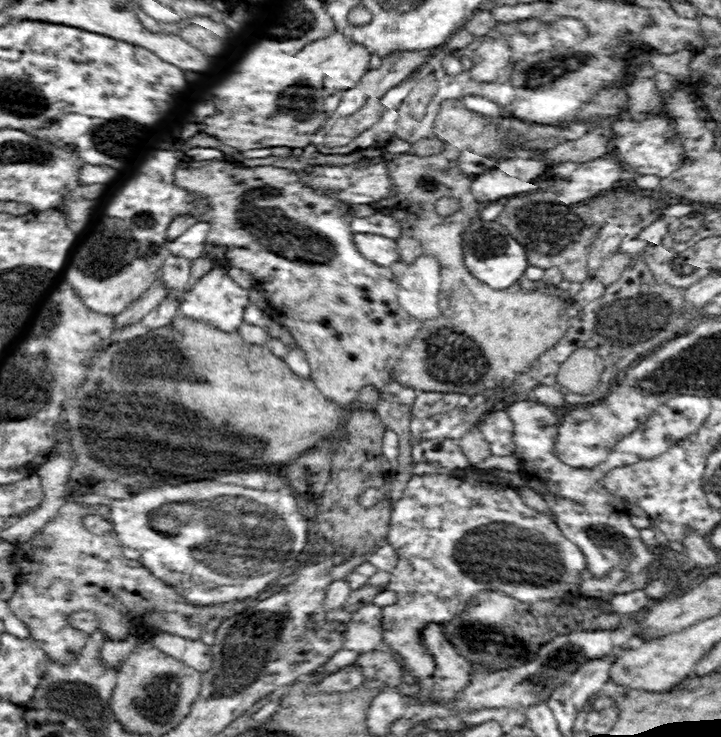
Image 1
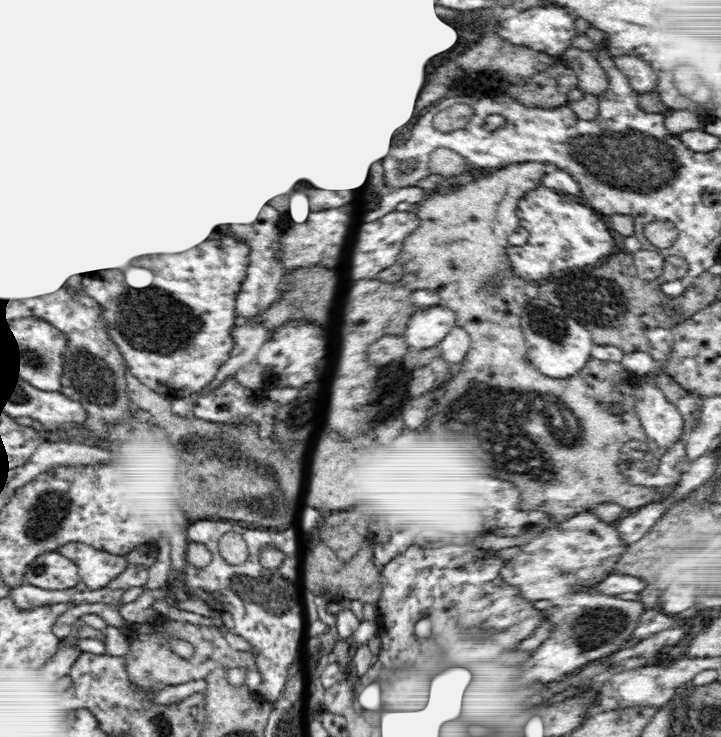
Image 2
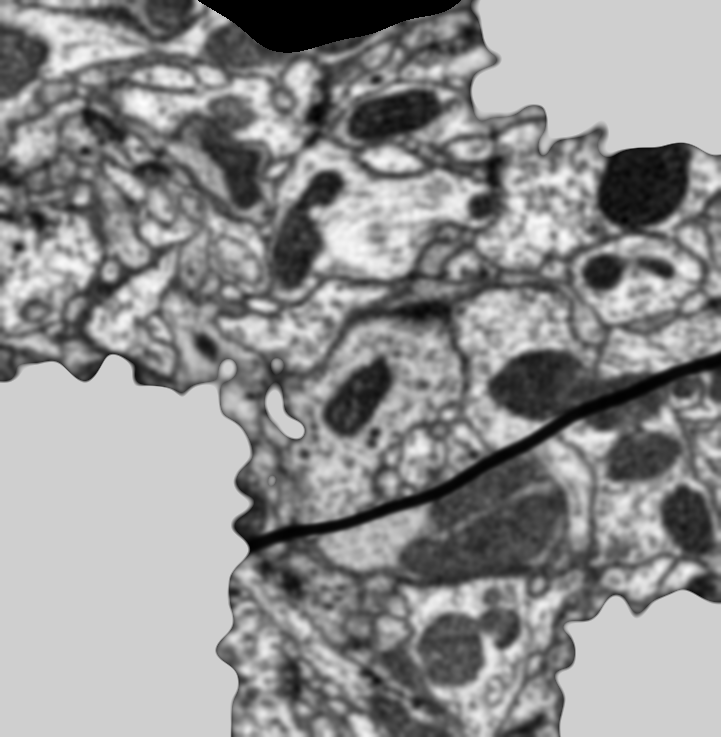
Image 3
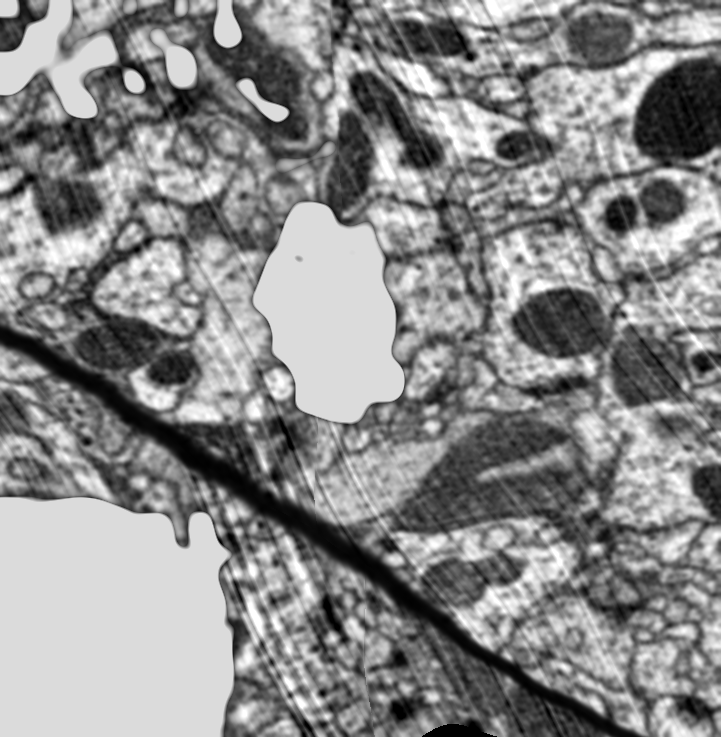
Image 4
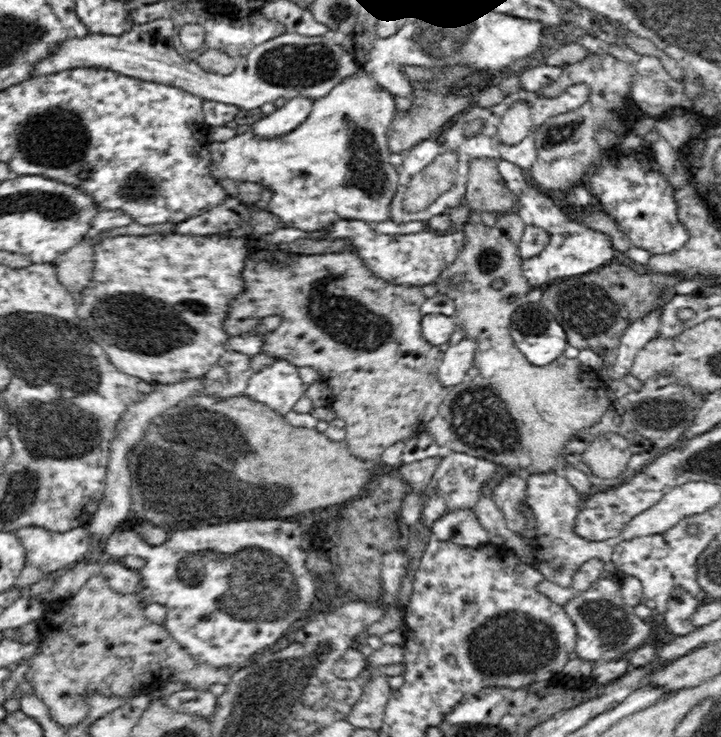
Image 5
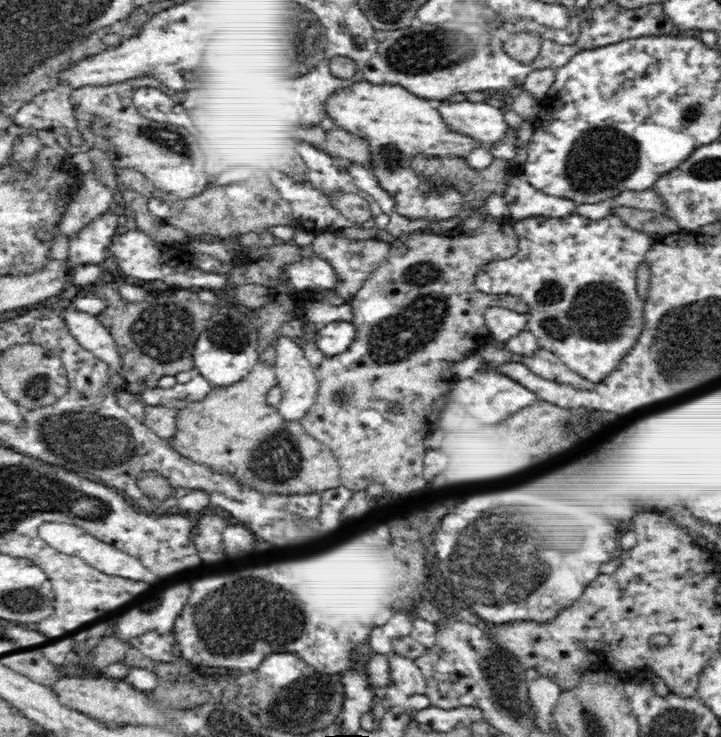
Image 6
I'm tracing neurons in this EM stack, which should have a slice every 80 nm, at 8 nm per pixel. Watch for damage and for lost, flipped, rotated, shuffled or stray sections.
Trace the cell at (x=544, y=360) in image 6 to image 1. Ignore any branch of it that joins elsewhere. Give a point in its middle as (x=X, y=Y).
(x=158, y=292)

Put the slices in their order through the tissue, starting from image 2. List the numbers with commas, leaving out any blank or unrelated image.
2, 4, 3, 5, 1, 6

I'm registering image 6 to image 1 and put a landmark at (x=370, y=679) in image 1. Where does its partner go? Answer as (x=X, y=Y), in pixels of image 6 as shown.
(x=411, y=730)

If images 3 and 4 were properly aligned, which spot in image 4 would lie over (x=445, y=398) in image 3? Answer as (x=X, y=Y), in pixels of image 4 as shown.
(x=464, y=327)

